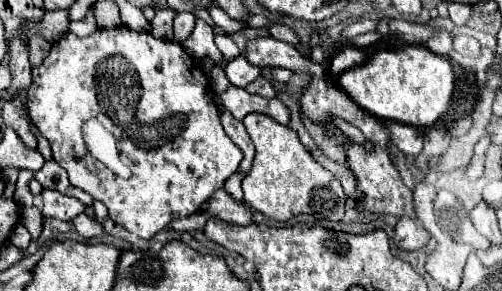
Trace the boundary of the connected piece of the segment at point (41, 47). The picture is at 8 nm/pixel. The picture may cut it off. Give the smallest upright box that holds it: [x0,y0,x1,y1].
[29,37,51,67]

